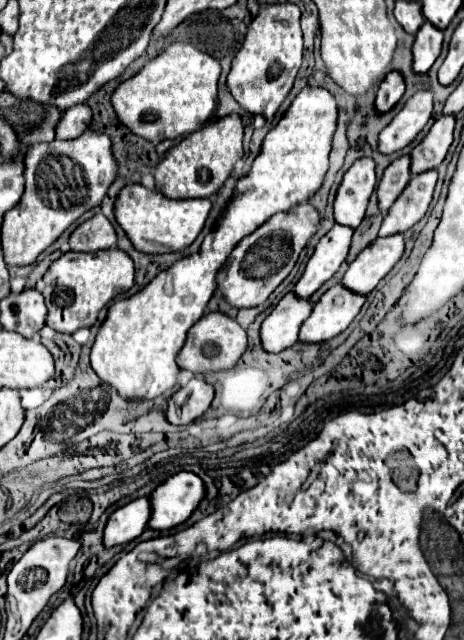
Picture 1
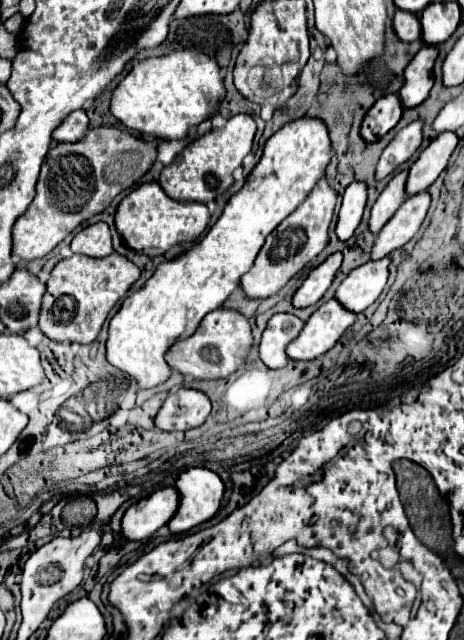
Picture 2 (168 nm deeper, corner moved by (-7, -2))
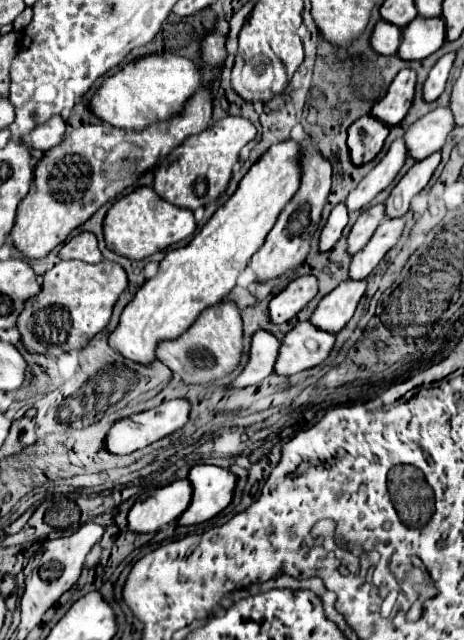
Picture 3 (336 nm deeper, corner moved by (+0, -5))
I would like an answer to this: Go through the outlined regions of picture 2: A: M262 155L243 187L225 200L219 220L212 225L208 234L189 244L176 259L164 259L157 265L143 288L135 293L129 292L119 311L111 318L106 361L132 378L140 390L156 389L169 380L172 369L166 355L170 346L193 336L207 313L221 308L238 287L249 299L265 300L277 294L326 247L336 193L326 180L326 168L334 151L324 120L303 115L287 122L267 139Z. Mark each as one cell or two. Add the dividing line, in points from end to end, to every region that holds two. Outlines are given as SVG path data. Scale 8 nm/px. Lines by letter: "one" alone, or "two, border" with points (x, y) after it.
A: two, border (325, 177), (266, 236), (250, 267), (239, 279), (240, 286)

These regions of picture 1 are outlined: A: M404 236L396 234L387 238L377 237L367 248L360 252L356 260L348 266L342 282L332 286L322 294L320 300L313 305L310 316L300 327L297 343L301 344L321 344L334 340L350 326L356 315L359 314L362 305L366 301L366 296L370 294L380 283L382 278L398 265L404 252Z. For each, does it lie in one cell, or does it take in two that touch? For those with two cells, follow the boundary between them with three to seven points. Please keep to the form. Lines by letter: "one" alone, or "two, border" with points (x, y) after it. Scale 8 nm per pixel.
A: two, border (341, 282), (350, 291), (365, 297)

